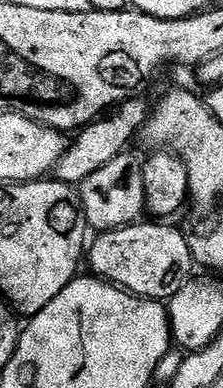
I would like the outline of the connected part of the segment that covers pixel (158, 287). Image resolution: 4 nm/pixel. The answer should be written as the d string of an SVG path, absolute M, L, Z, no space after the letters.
M149 223L145 225L125 225L121 229L106 229L92 238L87 249L87 265L90 265L92 276L99 277L109 284L133 294L135 297L146 297L148 301L168 302L195 273L193 249L189 245L189 237L181 234L173 223Z

